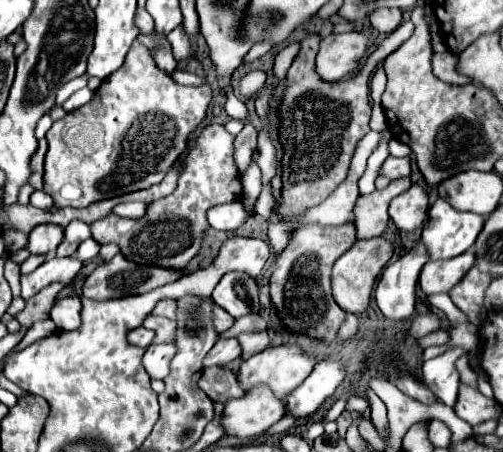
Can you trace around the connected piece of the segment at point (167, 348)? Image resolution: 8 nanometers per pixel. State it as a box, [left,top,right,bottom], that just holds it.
[143,343,175,379]

